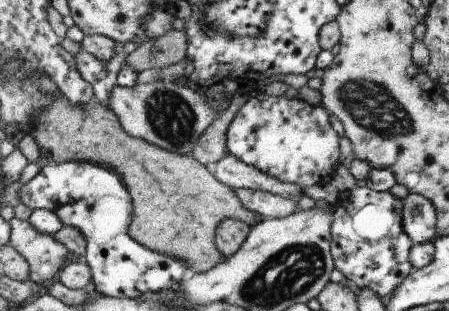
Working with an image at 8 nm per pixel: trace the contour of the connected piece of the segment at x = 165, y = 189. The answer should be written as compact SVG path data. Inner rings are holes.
M45 72L35 75L34 80L47 96L55 98L55 102L37 116L31 132L48 162L87 160L107 164L107 168L115 168L125 180L129 158L129 188L135 196L135 220L132 218L130 222L130 236L141 245L155 252L179 256L179 260L187 260L193 272L203 273L228 258L219 252L215 240L223 220L241 220L251 226L263 221L262 215L244 208L238 194L217 180L213 171L195 157L167 152L127 134L115 112L105 104L73 106Z

